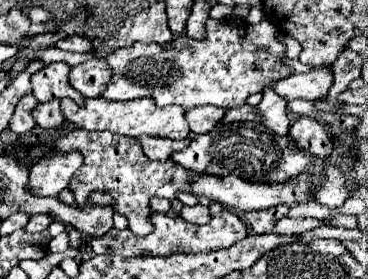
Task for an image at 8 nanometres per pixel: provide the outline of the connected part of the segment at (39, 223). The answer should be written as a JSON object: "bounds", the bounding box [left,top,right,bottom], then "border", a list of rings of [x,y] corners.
{"bounds":[25,213,53,233],"border":[[[47,213],[33,215],[33,217],[29,219],[25,231],[27,231],[27,233],[41,233],[41,231],[45,231],[45,229],[51,225],[51,221],[53,221],[53,217],[47,215]]]}

